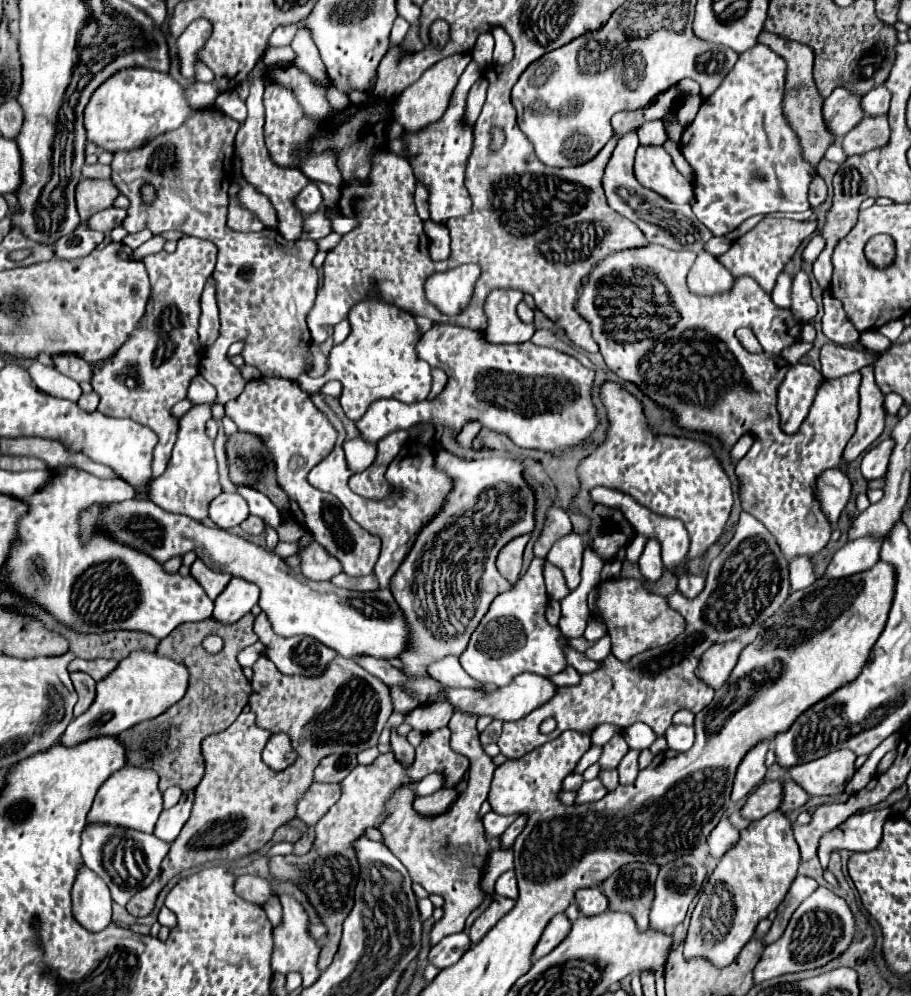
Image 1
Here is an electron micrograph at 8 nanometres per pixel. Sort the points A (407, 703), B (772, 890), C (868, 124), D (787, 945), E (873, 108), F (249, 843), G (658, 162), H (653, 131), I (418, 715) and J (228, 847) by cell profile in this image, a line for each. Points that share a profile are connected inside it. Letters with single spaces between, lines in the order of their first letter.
A
B
C
D
E
F J
G
H
I

